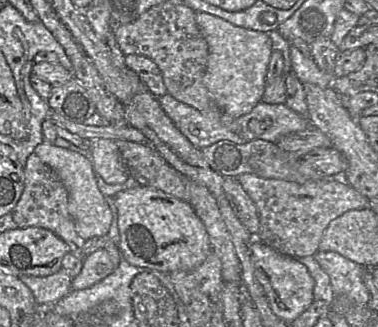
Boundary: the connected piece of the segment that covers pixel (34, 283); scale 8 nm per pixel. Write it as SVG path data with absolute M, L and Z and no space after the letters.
M64 269L44 277L17 276L29 287L34 295L37 305L43 308L43 310L48 309L57 301L61 300L73 289L73 277L71 277Z

